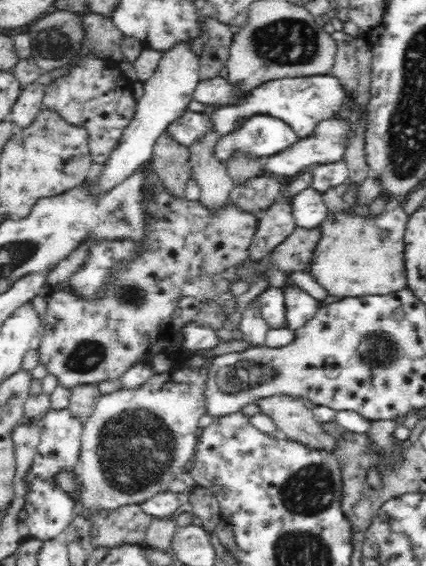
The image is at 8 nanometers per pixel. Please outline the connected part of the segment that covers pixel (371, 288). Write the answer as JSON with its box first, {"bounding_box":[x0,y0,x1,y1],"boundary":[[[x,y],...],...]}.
{"bounding_box":[304,202,409,299],"boundary":[[[402,202],[391,203],[381,213],[359,215],[348,209],[327,209],[318,223],[320,236],[310,253],[304,271],[322,289],[323,296],[343,299],[363,297],[367,294],[388,294],[406,287],[404,266],[404,229],[409,215],[404,212]]]}

